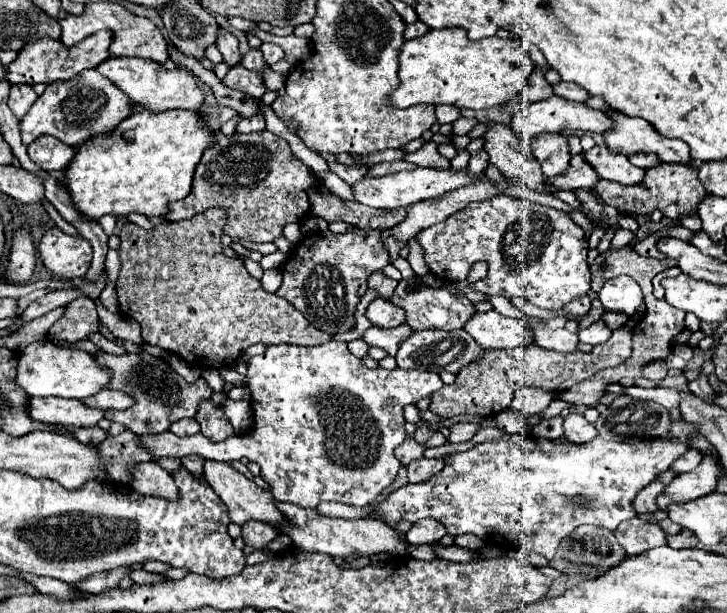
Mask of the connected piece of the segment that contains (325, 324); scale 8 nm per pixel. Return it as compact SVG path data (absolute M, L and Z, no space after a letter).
M356 226L348 228L344 234L306 234L288 252L288 258L280 268L284 282L276 294L288 300L312 326L324 332L338 334L350 330L354 326L356 304L368 290L368 276L390 264L388 250L380 236L380 230L362 230Z

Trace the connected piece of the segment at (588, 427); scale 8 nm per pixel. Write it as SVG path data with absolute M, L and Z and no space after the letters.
M570 412L564 418L564 438L574 442L574 444L586 444L590 440L596 438L596 428L594 424L590 424L582 414L574 414Z

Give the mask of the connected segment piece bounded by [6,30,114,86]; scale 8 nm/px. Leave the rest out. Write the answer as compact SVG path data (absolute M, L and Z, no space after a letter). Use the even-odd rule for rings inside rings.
M102 30L92 34L90 38L86 36L86 40L80 40L78 44L74 44L74 48L66 48L60 40L50 40L50 38L42 38L34 44L26 44L16 60L6 66L6 80L10 80L12 84L50 84L50 82L58 82L58 80L70 80L76 74L80 74L86 68L96 68L100 62L104 62L110 52L108 46L112 44L114 34L110 30Z

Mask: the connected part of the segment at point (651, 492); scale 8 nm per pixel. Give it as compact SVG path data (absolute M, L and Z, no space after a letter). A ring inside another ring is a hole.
M654 480L652 484L648 484L634 500L634 510L636 514L648 514L648 512L656 512L658 506L656 506L656 496L660 492L664 492L666 486L660 482L660 480Z

